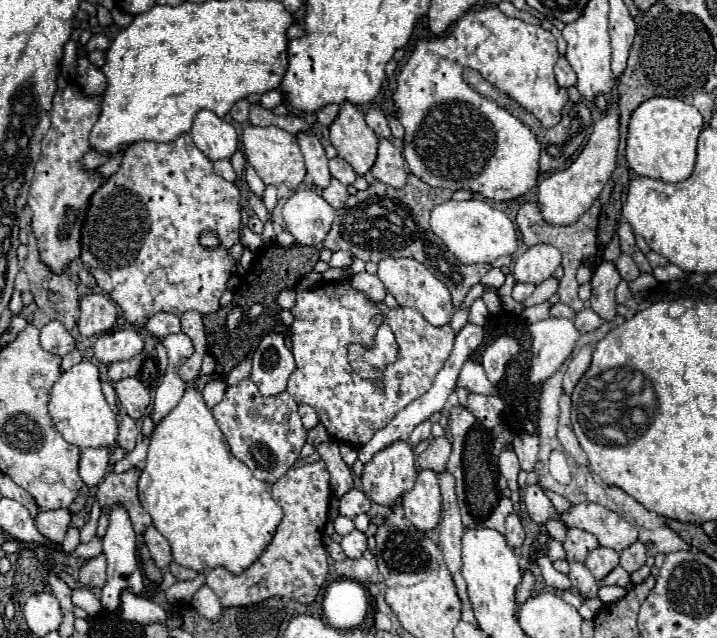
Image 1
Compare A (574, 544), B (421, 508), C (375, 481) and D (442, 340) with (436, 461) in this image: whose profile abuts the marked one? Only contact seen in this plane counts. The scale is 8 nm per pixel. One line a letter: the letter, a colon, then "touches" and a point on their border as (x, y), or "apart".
A: apart
B: touches (428, 469)
C: touches (416, 463)
D: apart

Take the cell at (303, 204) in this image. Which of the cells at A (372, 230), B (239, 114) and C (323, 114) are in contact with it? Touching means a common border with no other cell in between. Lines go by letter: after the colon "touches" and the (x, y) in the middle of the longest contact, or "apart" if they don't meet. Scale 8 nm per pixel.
A: touches (330, 228)
B: apart
C: apart

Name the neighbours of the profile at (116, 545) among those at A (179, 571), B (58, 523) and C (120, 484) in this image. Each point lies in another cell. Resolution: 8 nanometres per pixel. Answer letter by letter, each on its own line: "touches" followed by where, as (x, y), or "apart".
A: apart
B: apart
C: touches (128, 516)

